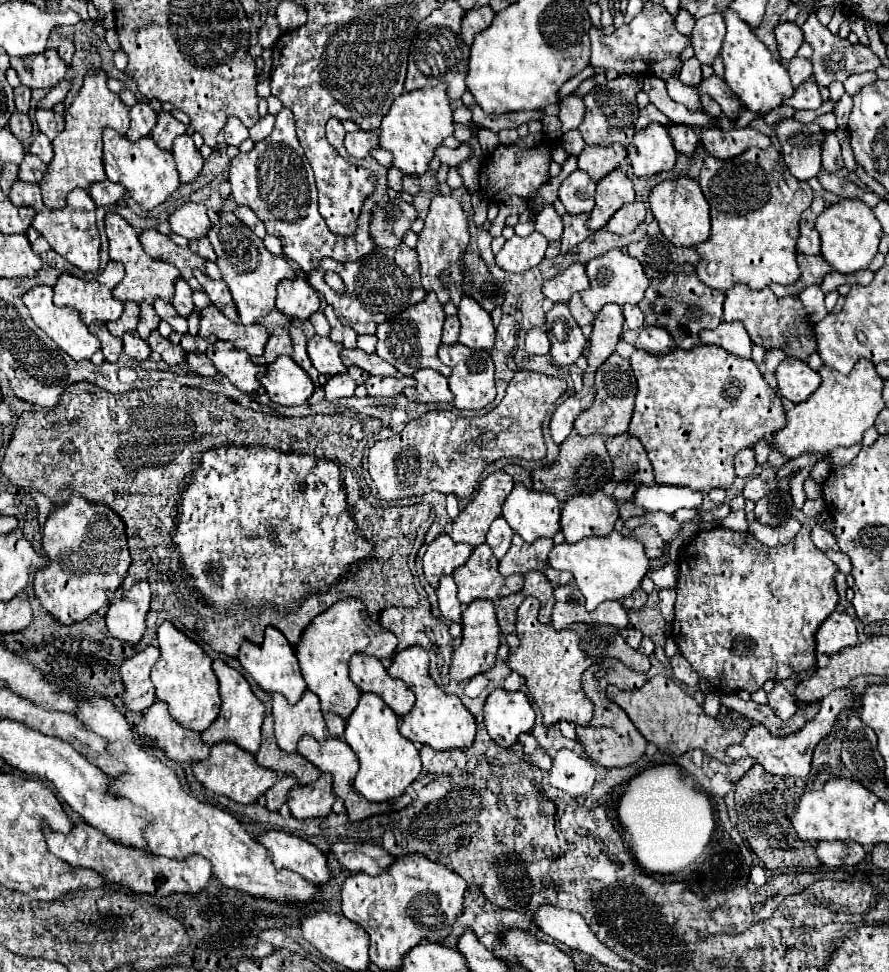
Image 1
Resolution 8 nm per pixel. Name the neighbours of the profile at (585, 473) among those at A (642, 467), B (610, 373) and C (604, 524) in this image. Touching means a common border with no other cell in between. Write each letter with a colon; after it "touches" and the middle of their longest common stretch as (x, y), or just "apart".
A: touches (609, 457)
B: touches (588, 435)
C: touches (581, 493)

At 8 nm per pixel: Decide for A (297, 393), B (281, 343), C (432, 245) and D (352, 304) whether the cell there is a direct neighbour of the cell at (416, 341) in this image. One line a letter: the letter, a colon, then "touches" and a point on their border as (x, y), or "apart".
A: apart
B: apart
C: touches (436, 296)
D: touches (399, 313)

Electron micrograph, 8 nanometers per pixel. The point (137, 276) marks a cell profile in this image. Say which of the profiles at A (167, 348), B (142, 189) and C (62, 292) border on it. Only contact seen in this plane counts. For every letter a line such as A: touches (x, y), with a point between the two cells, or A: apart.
A: apart
B: apart
C: touches (119, 280)

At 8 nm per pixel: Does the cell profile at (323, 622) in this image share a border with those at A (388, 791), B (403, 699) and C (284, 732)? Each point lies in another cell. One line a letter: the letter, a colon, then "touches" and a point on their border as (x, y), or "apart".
A: touches (355, 706)
B: touches (348, 668)
C: touches (317, 697)

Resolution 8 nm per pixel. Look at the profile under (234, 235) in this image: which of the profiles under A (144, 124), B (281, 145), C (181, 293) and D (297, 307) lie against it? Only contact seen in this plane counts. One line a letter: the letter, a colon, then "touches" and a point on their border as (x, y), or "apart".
A: apart
B: touches (290, 261)
C: apart
D: touches (279, 282)

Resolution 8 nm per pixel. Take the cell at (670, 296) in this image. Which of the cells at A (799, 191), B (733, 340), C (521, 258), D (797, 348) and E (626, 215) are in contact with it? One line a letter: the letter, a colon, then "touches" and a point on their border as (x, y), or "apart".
A: touches (706, 283)
B: touches (707, 328)
C: apart
D: touches (722, 306)
E: apart

